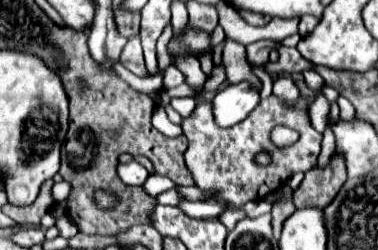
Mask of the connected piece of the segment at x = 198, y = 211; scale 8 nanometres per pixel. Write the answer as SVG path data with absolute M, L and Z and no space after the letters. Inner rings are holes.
M182 199L182 205L178 205L178 209L184 211L188 217L196 217L196 219L220 217L224 213L220 205L212 205L210 201L190 201L190 199Z

